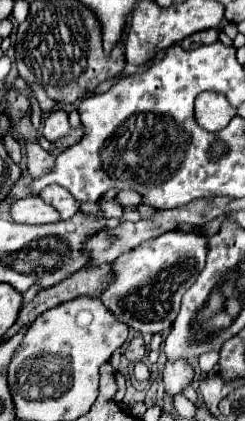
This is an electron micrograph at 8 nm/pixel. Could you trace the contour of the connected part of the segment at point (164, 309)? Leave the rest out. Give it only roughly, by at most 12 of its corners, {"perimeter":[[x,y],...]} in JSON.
{"perimeter":[[168,231],[114,263],[100,293],[130,329],[166,333],[208,239]]}

